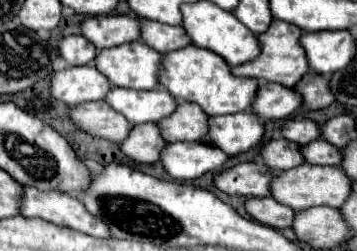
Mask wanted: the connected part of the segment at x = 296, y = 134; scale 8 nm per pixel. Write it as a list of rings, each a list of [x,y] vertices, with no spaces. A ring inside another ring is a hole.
[[[287,119],[281,127],[281,135],[297,145],[307,145],[309,141],[319,139],[319,125],[311,119]]]

